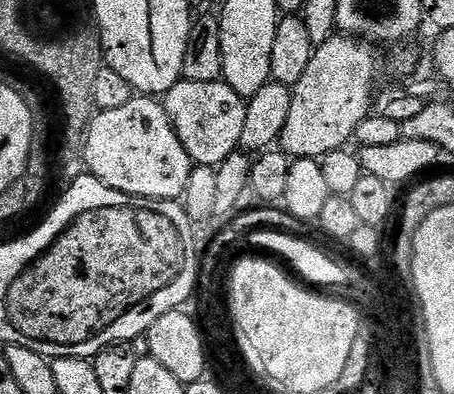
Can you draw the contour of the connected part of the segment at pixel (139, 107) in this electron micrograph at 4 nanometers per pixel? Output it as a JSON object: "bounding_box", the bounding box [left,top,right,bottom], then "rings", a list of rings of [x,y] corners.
{"bounding_box":[84,98,192,200],"rings":[[[135,98],[129,100],[117,110],[98,112],[90,121],[86,132],[84,164],[89,175],[104,181],[108,186],[120,190],[124,194],[143,196],[149,200],[178,200],[185,193],[192,161],[184,150],[176,130],[166,113],[165,103],[154,98]]]}

